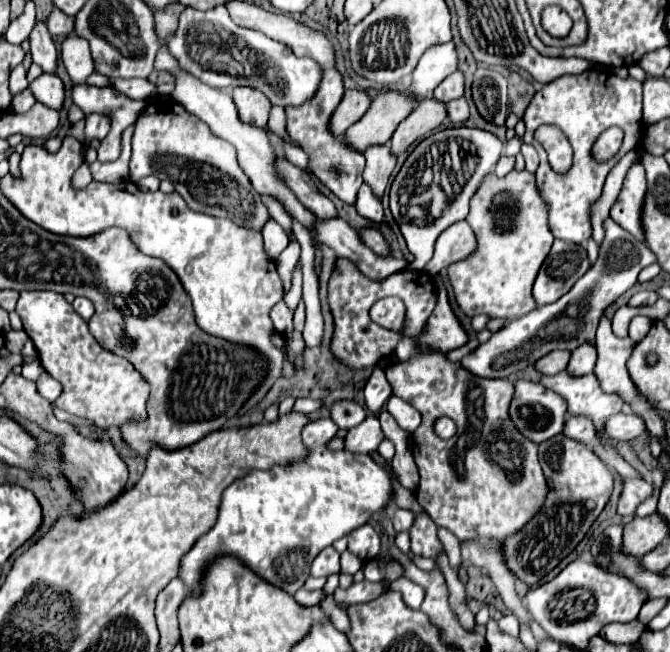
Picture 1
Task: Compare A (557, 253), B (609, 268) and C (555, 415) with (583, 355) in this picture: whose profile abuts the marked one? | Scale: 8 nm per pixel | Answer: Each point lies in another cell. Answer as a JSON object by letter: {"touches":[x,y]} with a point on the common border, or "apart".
{"A":"apart","B":{"touches":[582,344]},"C":"apart"}

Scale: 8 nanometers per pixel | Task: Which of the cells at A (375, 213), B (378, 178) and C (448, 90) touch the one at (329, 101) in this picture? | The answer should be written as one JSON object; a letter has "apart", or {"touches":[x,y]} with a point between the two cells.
{"A":{"touches":[357,193]},"B":{"touches":[364,166]},"C":"apart"}

